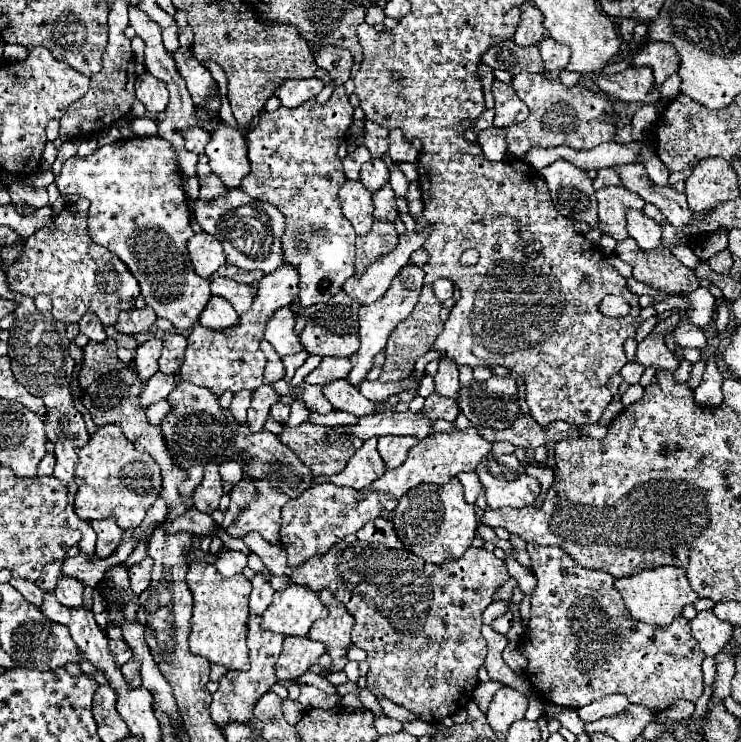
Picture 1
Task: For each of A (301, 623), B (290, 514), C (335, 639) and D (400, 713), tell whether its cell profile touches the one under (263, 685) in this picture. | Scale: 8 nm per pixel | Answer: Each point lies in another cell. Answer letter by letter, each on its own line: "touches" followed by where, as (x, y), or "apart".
A: touches (268, 631)
B: apart
C: apart
D: apart

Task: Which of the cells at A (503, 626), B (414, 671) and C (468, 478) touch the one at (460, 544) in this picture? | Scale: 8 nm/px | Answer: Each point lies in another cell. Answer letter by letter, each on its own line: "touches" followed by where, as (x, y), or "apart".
A: apart
B: touches (419, 555)
C: touches (463, 492)

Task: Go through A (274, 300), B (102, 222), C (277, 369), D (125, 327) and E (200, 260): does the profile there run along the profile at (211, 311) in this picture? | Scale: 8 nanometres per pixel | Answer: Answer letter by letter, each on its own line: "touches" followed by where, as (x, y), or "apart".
A: touches (222, 328)
B: touches (203, 308)
C: apart
D: apart
E: apart

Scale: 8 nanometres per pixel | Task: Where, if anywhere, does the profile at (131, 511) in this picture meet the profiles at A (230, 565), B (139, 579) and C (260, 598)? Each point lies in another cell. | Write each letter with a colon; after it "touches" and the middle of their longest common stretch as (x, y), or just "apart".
A: apart
B: apart
C: apart

